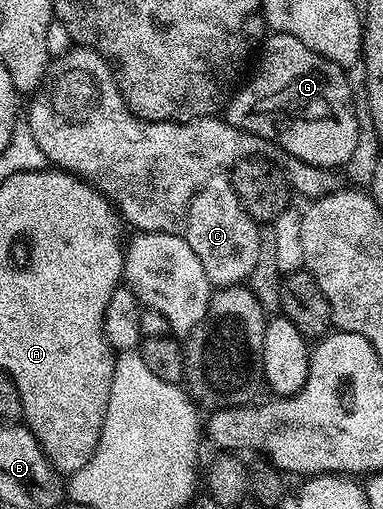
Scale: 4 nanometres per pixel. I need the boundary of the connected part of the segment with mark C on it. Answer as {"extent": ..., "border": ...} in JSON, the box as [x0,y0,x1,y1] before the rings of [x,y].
{"extent":[184,172,259,288],"border":[[[215,172],[194,194],[186,213],[184,237],[196,252],[211,287],[225,288],[245,283],[251,277],[259,256],[259,223],[240,204],[230,174]]]}

